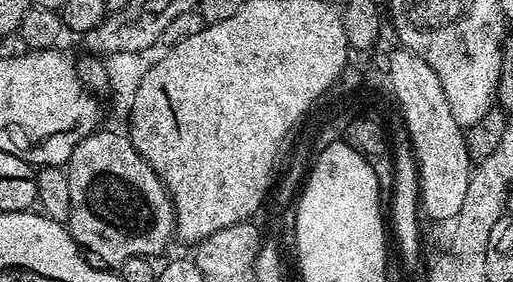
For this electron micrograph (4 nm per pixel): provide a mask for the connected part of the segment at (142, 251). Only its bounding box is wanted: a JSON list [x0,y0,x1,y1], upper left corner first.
[66,130,174,265]

